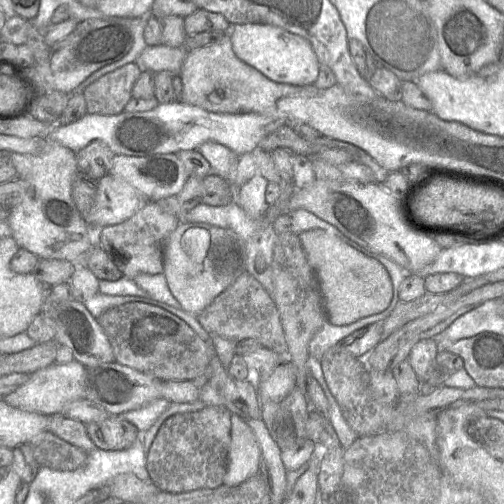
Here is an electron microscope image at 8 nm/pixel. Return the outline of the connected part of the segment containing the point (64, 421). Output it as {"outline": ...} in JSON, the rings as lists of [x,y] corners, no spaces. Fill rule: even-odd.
{"outline":[[[62,414],[49,416],[47,431],[87,453],[96,448],[87,433],[86,425]]]}

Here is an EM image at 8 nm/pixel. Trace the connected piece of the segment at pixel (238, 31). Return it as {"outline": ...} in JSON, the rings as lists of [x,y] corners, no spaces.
{"outline":[[[263,24],[232,25],[229,33],[236,56],[270,80],[298,86],[313,85],[317,80],[320,63],[310,42],[303,37]]]}

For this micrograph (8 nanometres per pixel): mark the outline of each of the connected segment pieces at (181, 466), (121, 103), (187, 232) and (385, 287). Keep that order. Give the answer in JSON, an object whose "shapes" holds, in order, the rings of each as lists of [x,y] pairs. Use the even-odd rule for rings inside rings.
{"shapes":[[[[209,406],[169,418],[160,428],[147,455],[146,468],[151,481],[161,491],[175,494],[223,485],[231,444],[231,416],[225,406]]],[[[129,63],[90,84],[82,91],[86,111],[99,115],[122,113],[142,70],[138,63]]],[[[181,221],[166,241],[163,260],[163,273],[173,296],[181,303],[184,311],[197,316],[246,271],[247,253],[243,241],[230,229]]],[[[323,229],[303,231],[298,237],[317,276],[327,322],[332,325],[350,324],[388,308],[393,285],[388,271],[378,260],[364,255]]]]}

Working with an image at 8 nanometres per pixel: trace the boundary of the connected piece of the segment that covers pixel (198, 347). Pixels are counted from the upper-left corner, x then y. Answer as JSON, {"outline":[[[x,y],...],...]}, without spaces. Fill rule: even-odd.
{"outline":[[[139,301],[124,303],[105,311],[98,321],[117,363],[162,381],[193,380],[216,355],[212,341],[203,340],[184,320],[156,305]]]}

